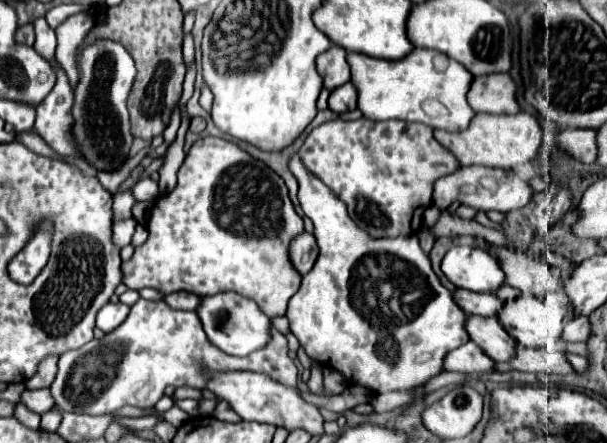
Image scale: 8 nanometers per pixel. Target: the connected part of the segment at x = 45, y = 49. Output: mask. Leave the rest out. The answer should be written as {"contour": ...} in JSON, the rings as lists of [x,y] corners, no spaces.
{"contour":[[[37,17],[33,21],[33,25],[35,25],[35,33],[37,33],[37,41],[33,47],[37,47],[45,59],[53,57],[55,55],[55,31],[47,25],[45,17]]]}

